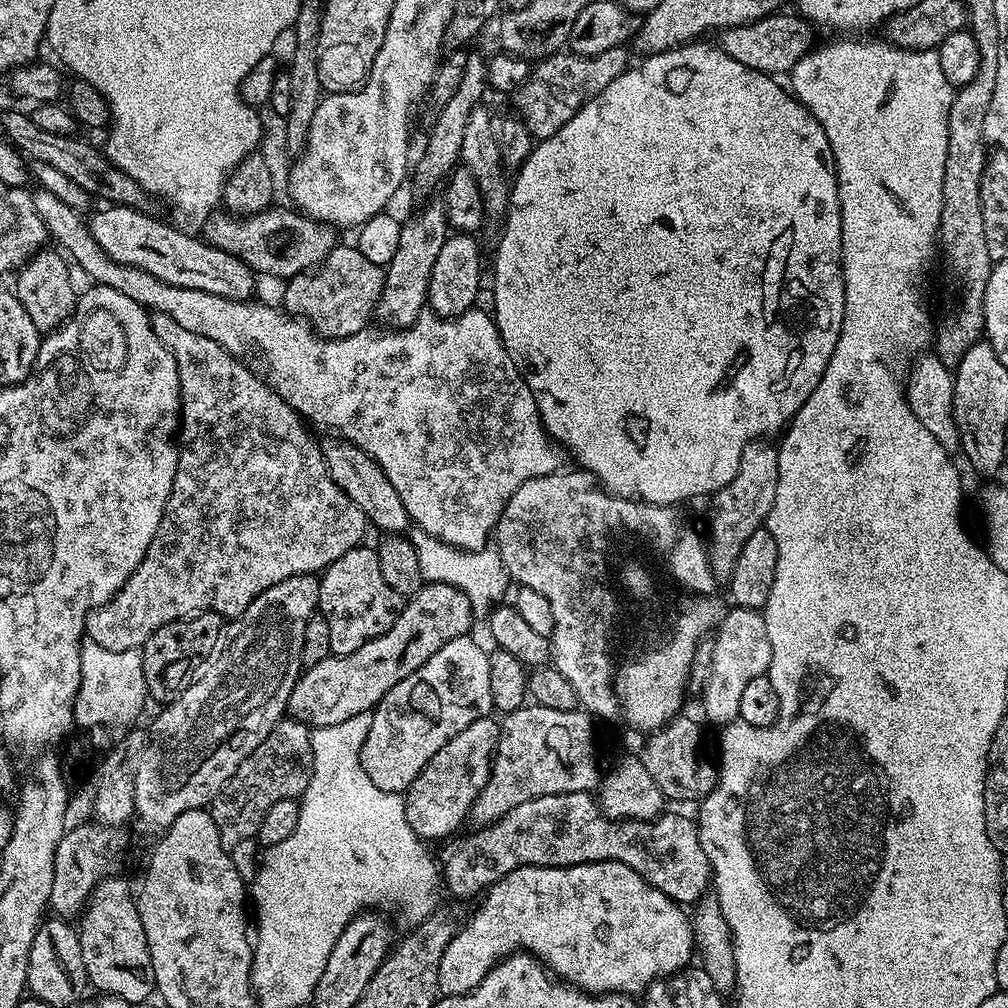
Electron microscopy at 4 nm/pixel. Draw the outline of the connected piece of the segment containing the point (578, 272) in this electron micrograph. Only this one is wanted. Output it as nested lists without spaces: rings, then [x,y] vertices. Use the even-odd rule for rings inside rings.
[[[693,42],[693,43],[690,43],[690,44],[684,44],[684,45],[682,45],[682,47],[680,47],[680,48],[672,48],[672,49],[671,49],[671,50],[669,50],[669,51],[668,51],[668,52],[654,52],[654,53],[651,53],[651,55],[649,55],[649,56],[648,56],[648,57],[647,57],[647,58],[644,58],[644,59],[641,59],[641,60],[644,60],[644,61],[642,61],[642,62],[641,62],[641,64],[640,64],[640,68],[636,68],[636,66],[632,66],[632,67],[629,67],[629,69],[628,69],[628,71],[627,71],[627,72],[623,72],[623,73],[622,73],[622,74],[621,74],[621,76],[619,76],[619,77],[618,77],[618,78],[614,78],[614,82],[610,82],[610,86],[606,86],[606,90],[602,90],[602,94],[598,94],[598,95],[597,95],[597,96],[595,96],[595,98],[593,98],[593,100],[591,100],[591,101],[590,101],[590,102],[586,102],[586,103],[585,103],[585,104],[583,104],[583,105],[582,105],[582,107],[581,107],[581,108],[580,108],[580,109],[579,109],[579,110],[578,110],[578,111],[577,111],[577,112],[576,112],[576,113],[575,113],[575,114],[574,114],[574,118],[570,118],[570,122],[566,122],[566,126],[562,126],[562,130],[558,130],[558,131],[557,131],[557,132],[555,132],[555,133],[554,133],[554,135],[552,135],[552,136],[551,136],[551,138],[549,138],[549,139],[548,139],[548,140],[541,140],[541,141],[539,141],[539,143],[537,143],[537,144],[536,144],[536,145],[535,145],[535,147],[533,147],[533,149],[532,149],[532,153],[531,153],[531,154],[530,154],[530,155],[529,155],[529,158],[528,158],[528,160],[527,160],[527,161],[525,161],[525,163],[524,163],[524,164],[523,164],[523,165],[521,165],[521,167],[520,167],[520,168],[519,168],[519,169],[518,169],[518,171],[517,171],[517,172],[516,172],[516,173],[515,173],[515,176],[514,176],[514,177],[516,177],[516,181],[515,181],[515,180],[514,180],[514,179],[513,179],[513,180],[512,180],[512,181],[511,181],[511,184],[510,184],[510,195],[509,195],[509,197],[508,197],[508,211],[507,211],[507,212],[505,212],[505,213],[504,213],[504,215],[503,215],[503,217],[502,217],[502,225],[503,225],[503,224],[504,224],[504,229],[502,229],[502,230],[501,230],[501,232],[500,232],[500,241],[498,241],[498,242],[497,242],[497,244],[496,244],[496,269],[494,269],[494,270],[493,270],[493,272],[492,272],[492,281],[490,281],[490,287],[491,287],[491,288],[492,288],[492,290],[493,290],[493,292],[494,292],[494,306],[495,306],[495,307],[496,307],[496,311],[495,311],[495,313],[494,313],[494,319],[495,319],[495,322],[496,322],[496,329],[498,329],[498,331],[500,331],[500,337],[501,337],[501,338],[502,338],[502,342],[503,342],[503,343],[504,343],[504,345],[505,345],[505,346],[506,346],[506,350],[507,350],[507,351],[508,351],[508,353],[509,353],[509,354],[510,354],[510,358],[511,358],[511,359],[512,359],[512,361],[513,361],[513,362],[514,362],[514,366],[515,366],[515,367],[516,367],[516,368],[517,368],[517,370],[518,370],[518,371],[519,371],[519,372],[520,372],[520,376],[521,376],[521,378],[523,378],[523,380],[524,380],[524,384],[525,384],[525,386],[526,386],[526,387],[527,387],[527,388],[528,388],[528,389],[529,389],[529,390],[530,390],[530,394],[534,394],[534,398],[535,398],[535,399],[536,399],[536,409],[537,409],[537,410],[538,410],[538,411],[539,411],[539,412],[540,412],[540,421],[541,421],[541,422],[542,422],[542,423],[544,423],[544,429],[546,429],[546,431],[548,431],[548,434],[549,434],[549,437],[551,437],[551,439],[552,439],[552,440],[553,440],[553,441],[555,441],[555,443],[556,443],[556,444],[557,444],[557,445],[560,445],[560,444],[565,444],[565,446],[566,446],[566,447],[568,447],[568,452],[569,452],[569,454],[570,454],[570,455],[572,455],[572,456],[576,456],[576,460],[577,460],[577,462],[578,462],[578,463],[580,463],[580,464],[577,464],[577,465],[579,465],[579,467],[580,467],[580,468],[581,468],[581,469],[583,469],[583,471],[585,471],[585,472],[590,472],[590,473],[592,473],[592,475],[593,475],[593,476],[595,476],[595,477],[596,477],[596,479],[597,479],[597,481],[598,481],[598,483],[599,483],[599,485],[600,485],[600,487],[601,487],[601,488],[603,488],[603,489],[604,489],[604,491],[605,491],[605,492],[611,492],[611,493],[612,493],[612,495],[614,495],[614,496],[625,496],[625,498],[627,498],[627,500],[638,500],[638,501],[641,501],[641,502],[643,502],[643,503],[646,503],[646,504],[662,504],[662,505],[665,505],[665,506],[680,506],[680,503],[682,503],[682,502],[683,502],[683,500],[692,500],[692,499],[694,499],[694,498],[695,498],[695,496],[705,496],[705,498],[708,498],[708,497],[711,497],[711,496],[712,496],[712,495],[713,495],[713,494],[714,494],[714,493],[716,493],[716,492],[717,492],[717,491],[718,491],[718,490],[722,490],[722,486],[726,486],[726,485],[727,485],[727,484],[728,484],[728,483],[729,483],[729,482],[730,482],[730,478],[734,478],[734,474],[735,474],[735,473],[736,473],[736,471],[737,471],[737,470],[738,470],[738,462],[739,462],[739,461],[740,461],[740,455],[741,455],[741,454],[742,454],[742,450],[743,450],[743,449],[744,449],[744,447],[745,447],[745,446],[747,446],[747,444],[750,444],[750,443],[753,443],[753,442],[760,442],[760,441],[763,441],[763,440],[764,440],[764,439],[765,439],[765,438],[772,438],[772,437],[768,437],[768,436],[772,436],[772,435],[774,435],[774,434],[775,434],[775,432],[777,432],[777,434],[780,434],[780,433],[783,433],[783,432],[784,432],[784,431],[785,431],[785,429],[787,429],[787,427],[788,427],[788,425],[789,425],[789,424],[791,424],[791,422],[792,422],[792,417],[793,417],[793,416],[795,416],[795,414],[796,414],[796,411],[798,411],[798,410],[799,410],[799,408],[800,408],[800,407],[801,407],[801,406],[802,406],[802,405],[803,405],[803,404],[804,404],[804,398],[805,398],[805,395],[806,395],[806,384],[805,384],[805,388],[804,388],[804,364],[808,364],[808,363],[810,363],[810,362],[811,362],[811,360],[812,360],[812,355],[814,355],[814,354],[815,354],[815,352],[816,352],[816,336],[829,336],[829,338],[835,338],[835,337],[837,337],[837,336],[839,336],[839,335],[840,335],[840,323],[841,323],[841,322],[842,322],[842,318],[843,318],[843,317],[844,317],[844,269],[843,269],[843,267],[842,267],[842,265],[841,265],[841,263],[840,263],[840,251],[841,251],[841,250],[842,250],[842,218],[841,218],[841,217],[840,217],[840,192],[839,192],[839,189],[838,189],[838,185],[837,185],[837,183],[836,183],[836,174],[835,174],[835,171],[833,171],[833,169],[832,169],[832,168],[831,168],[831,167],[830,167],[830,160],[829,160],[829,157],[828,157],[828,155],[829,155],[829,151],[828,151],[828,139],[827,139],[827,138],[826,138],[826,134],[825,134],[825,133],[824,133],[824,131],[823,131],[823,130],[822,130],[822,126],[821,126],[821,125],[820,125],[820,124],[819,124],[819,122],[817,122],[817,120],[816,120],[816,119],[814,119],[814,118],[813,118],[813,117],[812,117],[812,116],[811,116],[811,114],[810,114],[810,113],[808,113],[808,111],[806,111],[806,109],[804,109],[804,106],[803,106],[803,104],[801,104],[801,103],[800,103],[800,101],[799,101],[799,100],[797,100],[797,99],[796,99],[796,97],[795,97],[795,96],[793,96],[793,95],[791,95],[791,94],[789,94],[789,93],[788,93],[788,92],[787,92],[787,91],[785,91],[785,89],[784,89],[784,92],[785,92],[785,93],[784,93],[784,92],[783,92],[783,90],[782,90],[782,89],[780,89],[780,88],[779,88],[779,86],[778,86],[778,85],[776,85],[776,84],[775,84],[775,82],[774,82],[774,81],[772,81],[772,80],[775,80],[775,79],[773,79],[773,77],[772,77],[772,76],[771,76],[771,75],[769,75],[769,73],[767,73],[767,72],[759,72],[759,71],[758,71],[758,70],[754,70],[754,69],[753,69],[753,68],[751,68],[751,67],[750,67],[750,66],[742,66],[742,62],[734,62],[734,58],[730,58],[730,57],[729,57],[729,56],[727,56],[727,55],[726,55],[726,53],[725,53],[725,52],[724,52],[724,49],[723,49],[723,48],[721,48],[721,47],[719,47],[719,46],[717,46],[717,45],[716,45],[716,44],[715,44],[715,43],[712,43],[712,44],[713,44],[713,45],[712,45],[712,44],[704,44],[704,43],[708,43],[708,42]]]

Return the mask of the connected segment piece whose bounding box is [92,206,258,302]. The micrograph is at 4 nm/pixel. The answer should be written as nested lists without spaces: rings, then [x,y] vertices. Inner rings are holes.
[[[116,206],[108,211],[112,212],[97,214],[92,237],[111,260],[146,270],[146,274],[154,274],[162,282],[170,282],[170,286],[202,290],[227,300],[248,302],[253,299],[257,273],[225,248],[216,248],[207,239],[177,228],[175,223],[155,220],[147,216],[147,211],[138,208]]]

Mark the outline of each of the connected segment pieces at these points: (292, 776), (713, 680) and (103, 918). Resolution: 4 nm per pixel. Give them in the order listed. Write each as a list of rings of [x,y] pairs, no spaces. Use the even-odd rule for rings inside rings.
[[[295,718],[277,722],[274,730],[266,734],[262,746],[244,759],[211,802],[210,811],[222,846],[231,850],[238,842],[255,837],[258,826],[262,826],[262,818],[266,818],[266,810],[270,810],[274,802],[303,796],[306,786],[310,786],[313,762],[312,728]]]
[[[729,607],[723,620],[715,629],[716,641],[710,645],[712,665],[707,680],[703,681],[704,716],[712,724],[731,724],[740,715],[738,705],[742,702],[742,690],[747,684],[767,673],[772,657],[770,638],[766,634],[763,611],[754,608]]]
[[[109,874],[97,884],[78,923],[80,960],[89,982],[100,991],[98,993],[105,997],[116,996],[133,1006],[154,996],[154,962],[150,958],[146,930],[142,930],[138,896],[120,874]]]

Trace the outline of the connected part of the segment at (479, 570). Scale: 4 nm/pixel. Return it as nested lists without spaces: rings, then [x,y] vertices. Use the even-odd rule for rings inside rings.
[[[414,530],[409,533],[409,540],[417,551],[418,566],[421,567],[425,583],[454,585],[461,589],[473,602],[475,607],[491,609],[506,592],[510,577],[505,570],[500,552],[492,546],[485,546],[477,552],[452,548],[449,544],[434,538],[425,532]]]

